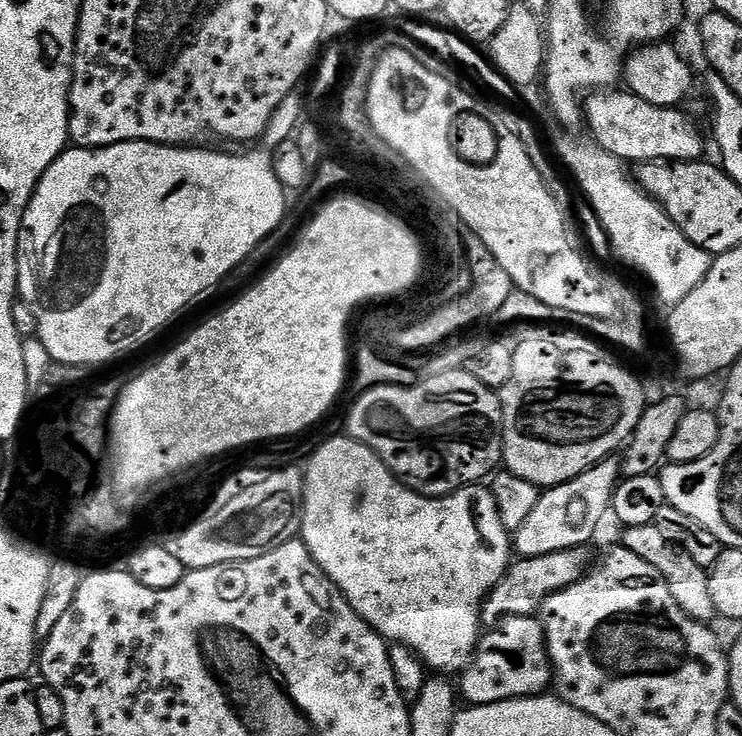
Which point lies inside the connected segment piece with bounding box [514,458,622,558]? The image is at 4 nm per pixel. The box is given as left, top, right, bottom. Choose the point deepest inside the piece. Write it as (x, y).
(567, 515)

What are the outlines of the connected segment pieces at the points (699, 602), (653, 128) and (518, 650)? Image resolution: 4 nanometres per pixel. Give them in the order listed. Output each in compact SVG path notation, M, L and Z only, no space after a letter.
M654 523L624 528L622 532L624 534L623 547L638 554L646 562L650 562L650 566L654 566L654 570L658 570L658 574L662 574L670 594L674 594L674 602L678 602L678 606L682 606L684 615L689 616L691 620L701 622L715 621L717 619L716 607L714 598L710 598L710 586L708 585L709 569L698 566L698 562L694 562L694 558L683 543L676 541L675 544L660 527L659 523Z
M597 90L586 104L586 116L592 119L590 135L610 154L633 160L664 160L663 162L696 162L704 152L704 136L694 121L679 107L650 106L627 90Z
M507 616L481 635L476 645L476 655L459 680L459 691L472 706L541 695L547 689L544 687L547 684L549 687L554 680L543 623L536 616Z

